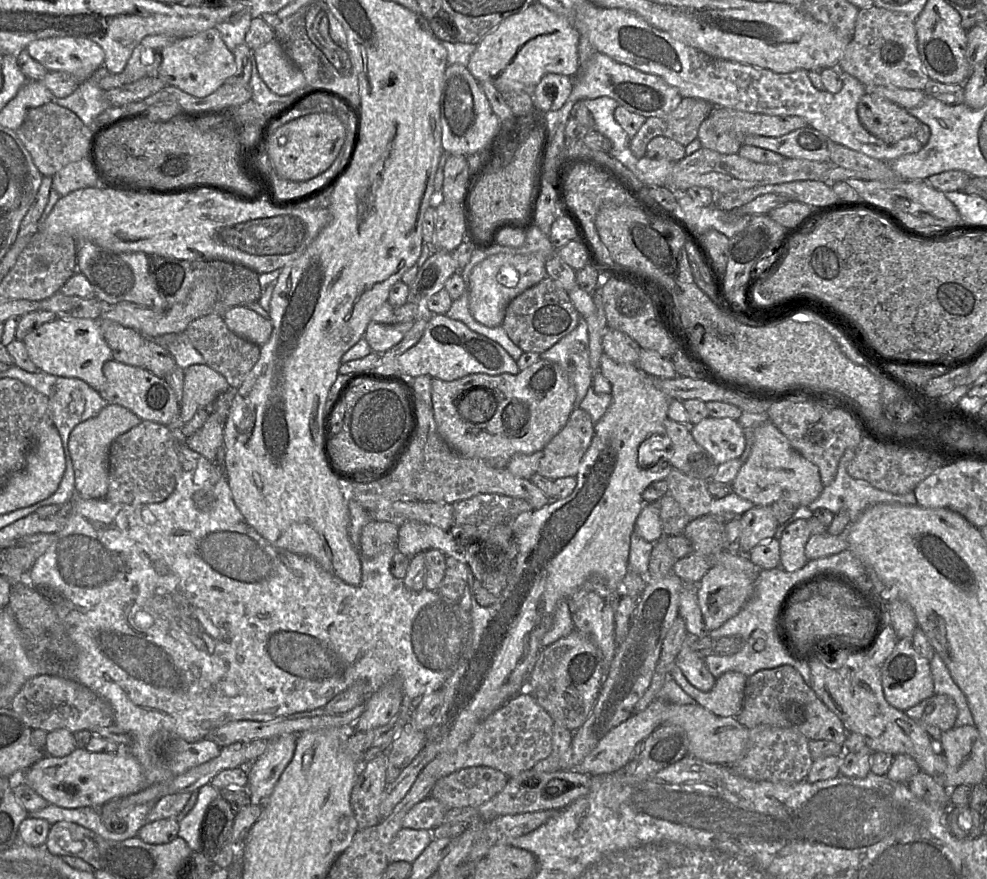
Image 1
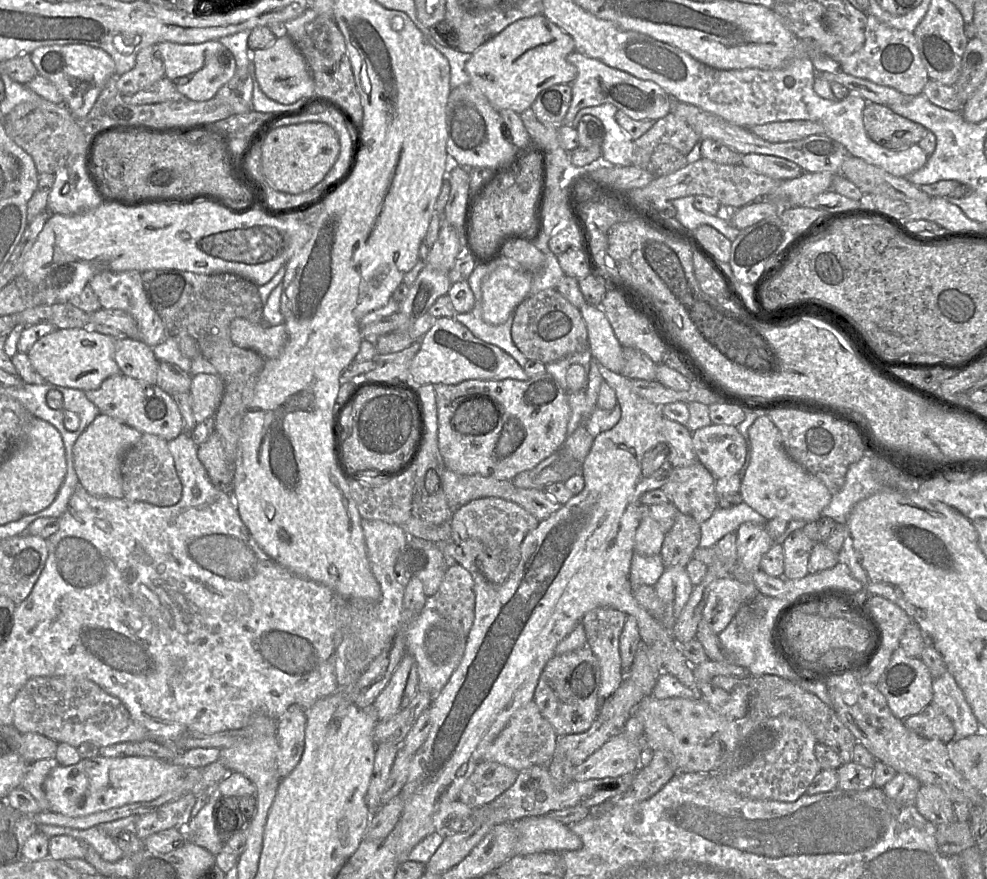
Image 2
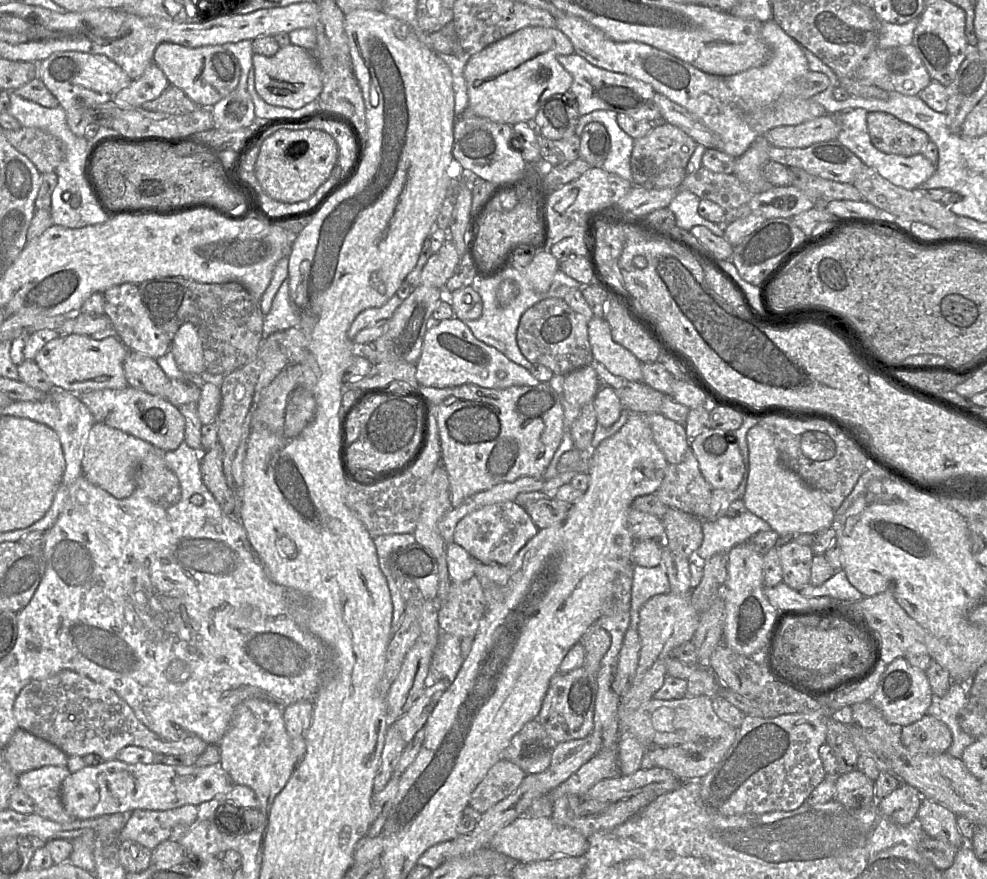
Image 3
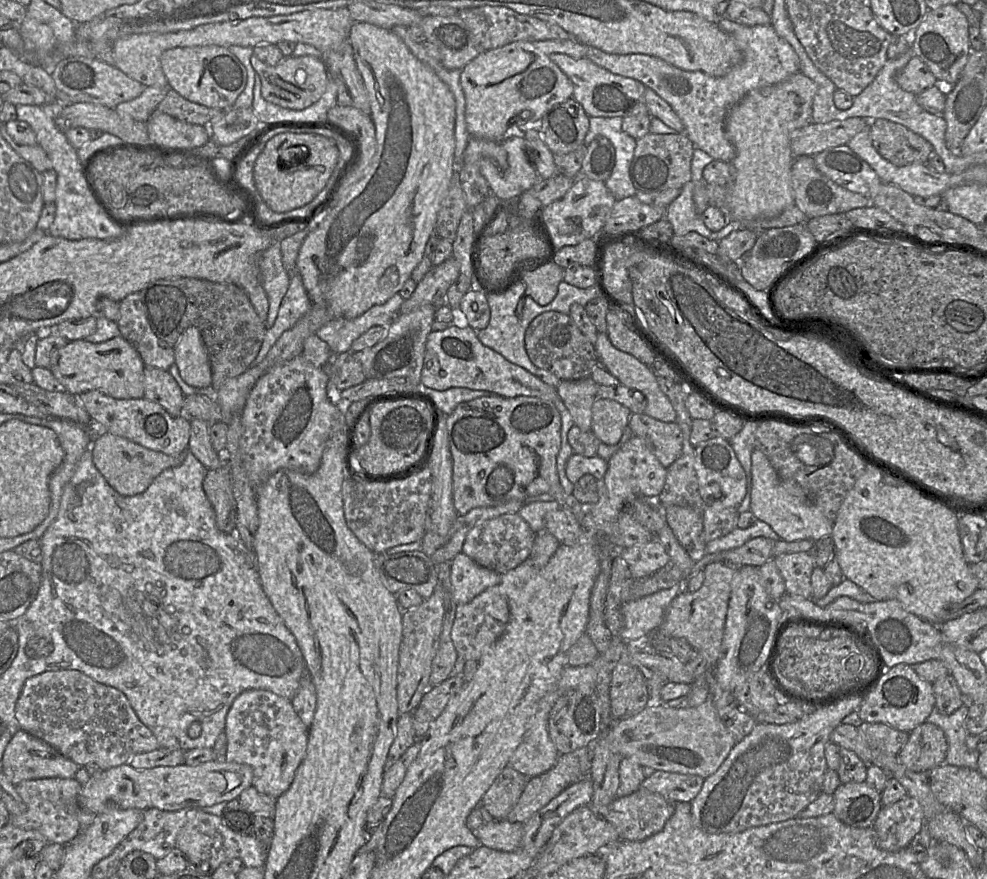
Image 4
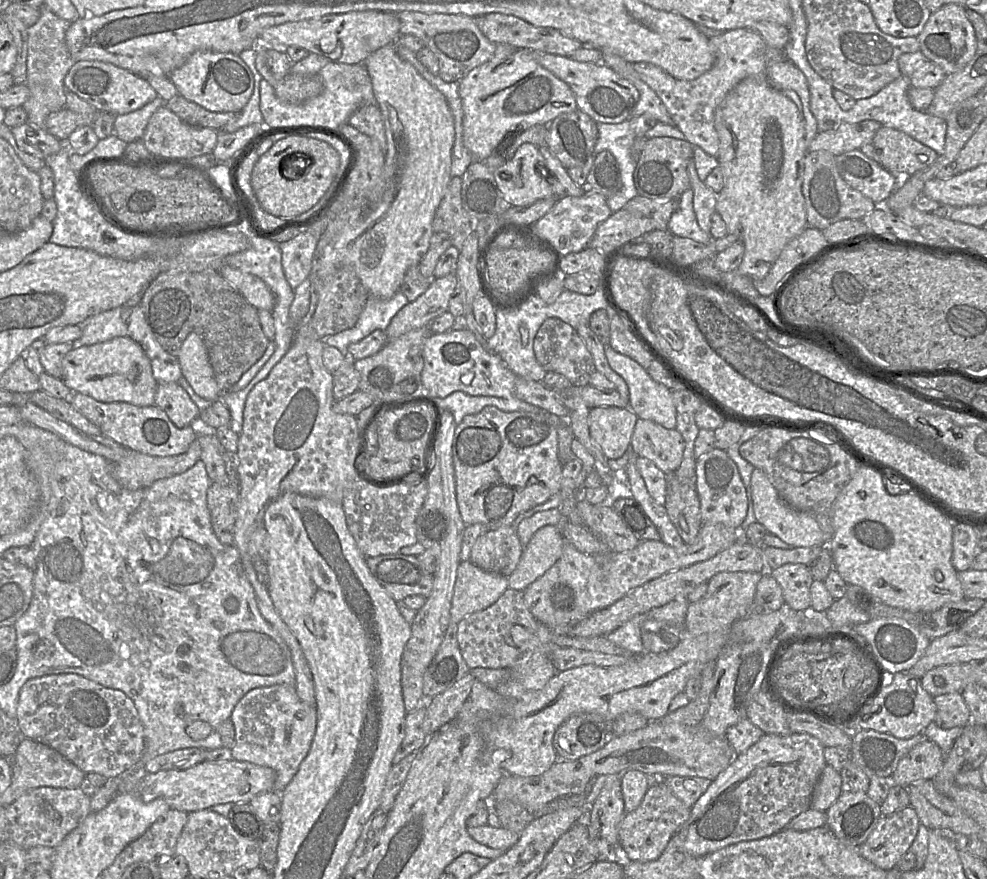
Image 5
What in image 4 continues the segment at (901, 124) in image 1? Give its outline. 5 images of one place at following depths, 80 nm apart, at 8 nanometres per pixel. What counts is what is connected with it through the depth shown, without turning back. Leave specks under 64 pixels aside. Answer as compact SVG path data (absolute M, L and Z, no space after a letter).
M886 119L871 120L870 134L875 150L898 167L927 163L929 155L934 151L932 144L922 136Z

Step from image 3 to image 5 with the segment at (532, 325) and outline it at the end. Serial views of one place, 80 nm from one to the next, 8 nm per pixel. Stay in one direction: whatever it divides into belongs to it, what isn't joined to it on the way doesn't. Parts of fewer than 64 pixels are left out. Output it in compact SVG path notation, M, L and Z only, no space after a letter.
M549 317L542 323L534 338L533 350L537 361L547 372L564 375L573 386L588 385L596 371L593 357L577 330L559 318Z

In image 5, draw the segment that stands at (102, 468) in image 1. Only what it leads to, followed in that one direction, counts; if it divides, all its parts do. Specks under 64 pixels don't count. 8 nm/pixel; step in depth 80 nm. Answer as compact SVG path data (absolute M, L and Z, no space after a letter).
M195 440L188 450L175 456L151 456L136 451L116 463L111 463L112 473L119 484L128 490L150 486L160 478L182 473L200 460L201 446Z

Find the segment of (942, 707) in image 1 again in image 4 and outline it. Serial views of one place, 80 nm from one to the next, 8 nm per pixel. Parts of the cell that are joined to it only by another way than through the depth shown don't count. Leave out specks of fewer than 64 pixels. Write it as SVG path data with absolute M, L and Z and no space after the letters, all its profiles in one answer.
M925 721L909 733L907 743L898 757L910 771L928 773L945 762L947 750L943 730Z

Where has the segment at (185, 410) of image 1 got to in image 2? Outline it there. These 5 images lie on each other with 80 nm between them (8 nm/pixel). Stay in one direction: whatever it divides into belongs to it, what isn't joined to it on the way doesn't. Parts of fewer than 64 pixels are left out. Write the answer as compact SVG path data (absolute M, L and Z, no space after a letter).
M198 373L191 378L190 397L197 423L214 417L221 401L226 381L218 374Z

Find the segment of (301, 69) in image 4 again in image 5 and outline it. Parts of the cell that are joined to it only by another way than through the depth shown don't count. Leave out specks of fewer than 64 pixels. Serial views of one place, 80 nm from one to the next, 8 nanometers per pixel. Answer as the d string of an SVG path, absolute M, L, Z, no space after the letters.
M257 47L255 65L261 76L273 87L277 98L289 105L300 105L318 95L324 89L320 75L308 75L290 72L277 79L267 66L266 47Z

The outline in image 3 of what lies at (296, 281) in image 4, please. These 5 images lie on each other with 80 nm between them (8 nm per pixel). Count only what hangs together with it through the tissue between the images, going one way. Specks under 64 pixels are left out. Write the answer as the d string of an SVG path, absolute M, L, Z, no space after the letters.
M287 277L273 299L269 313L264 317L262 338L267 339L273 333L300 327L300 324L300 312L290 299Z

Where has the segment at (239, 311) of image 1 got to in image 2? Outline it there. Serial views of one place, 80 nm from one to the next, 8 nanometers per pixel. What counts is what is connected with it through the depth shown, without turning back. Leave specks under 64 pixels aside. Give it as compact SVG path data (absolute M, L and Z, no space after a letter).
M235 318L231 321L230 335L234 344L252 349L265 359L277 357L287 341L287 333L283 324L262 325L245 318Z

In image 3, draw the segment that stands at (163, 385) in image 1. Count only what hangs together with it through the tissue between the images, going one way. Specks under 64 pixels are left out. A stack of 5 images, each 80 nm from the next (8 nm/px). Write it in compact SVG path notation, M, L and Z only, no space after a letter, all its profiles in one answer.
M127 386L120 390L102 388L78 393L96 422L142 439L163 451L172 451L185 441L185 419L167 398Z

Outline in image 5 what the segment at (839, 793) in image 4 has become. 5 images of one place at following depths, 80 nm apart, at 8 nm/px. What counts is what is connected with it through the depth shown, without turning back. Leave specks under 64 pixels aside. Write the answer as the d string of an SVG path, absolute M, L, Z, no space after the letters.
M842 791L826 812L826 823L845 845L858 849L882 817L881 805L864 792Z

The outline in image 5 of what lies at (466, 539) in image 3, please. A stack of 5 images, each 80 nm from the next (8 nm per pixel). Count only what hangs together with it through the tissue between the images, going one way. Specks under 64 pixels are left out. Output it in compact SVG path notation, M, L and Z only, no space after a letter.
M511 526L488 530L471 549L470 561L477 567L508 577L524 552L516 530Z

